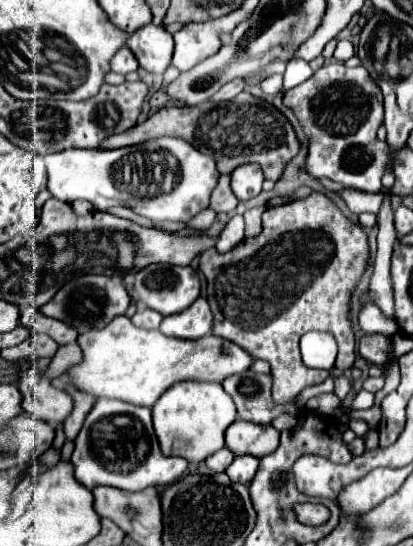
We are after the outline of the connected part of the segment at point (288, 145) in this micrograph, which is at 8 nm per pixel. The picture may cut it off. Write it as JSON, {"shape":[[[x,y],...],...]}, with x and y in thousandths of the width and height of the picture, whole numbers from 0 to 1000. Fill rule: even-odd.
{"shape":[[[579,170],[559,185],[545,189],[487,189],[477,196],[453,192],[400,192],[380,207],[370,207],[356,222],[327,229],[322,236],[259,251],[240,273],[288,273],[308,266],[351,262],[375,251],[429,247],[448,258],[467,262],[487,280],[521,288],[530,317],[559,317],[574,302],[622,299],[637,310],[642,328],[671,332],[685,317],[690,299],[719,284],[724,258],[709,244],[700,222],[646,185],[613,178],[608,170]]]}

